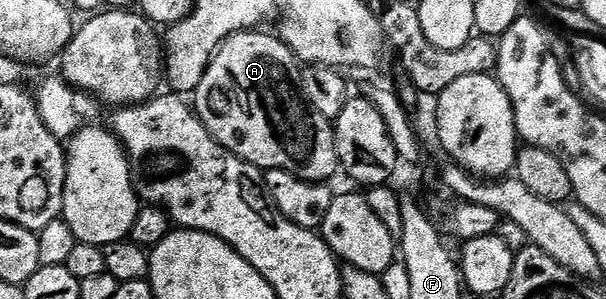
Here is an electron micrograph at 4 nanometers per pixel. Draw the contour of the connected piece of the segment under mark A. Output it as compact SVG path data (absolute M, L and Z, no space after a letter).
M249 30L246 32L236 32L232 36L227 36L216 48L216 53L212 56L210 66L202 74L202 82L198 82L194 93L194 111L199 116L200 121L206 126L208 133L215 138L218 143L225 148L230 154L234 154L238 158L242 158L248 164L261 170L286 170L290 174L294 174L303 180L314 180L317 182L331 181L331 176L338 172L338 161L336 159L336 129L333 121L322 118L322 114L318 114L308 104L304 98L304 93L300 91L297 84L298 76L297 57L291 48L280 39L279 35L272 34L267 36L264 30Z

